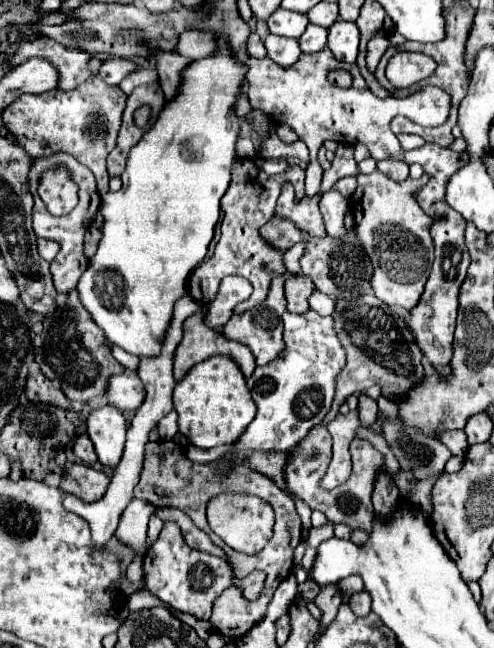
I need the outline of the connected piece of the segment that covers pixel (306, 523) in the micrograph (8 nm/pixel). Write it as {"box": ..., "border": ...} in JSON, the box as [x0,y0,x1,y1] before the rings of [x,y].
{"box":[292,497,312,531],"border":[[[292,497],[292,498],[294,498],[293,500],[296,506],[297,513],[301,518],[302,527],[309,531],[311,529],[310,521],[311,521],[312,510],[303,500],[297,497]]]}

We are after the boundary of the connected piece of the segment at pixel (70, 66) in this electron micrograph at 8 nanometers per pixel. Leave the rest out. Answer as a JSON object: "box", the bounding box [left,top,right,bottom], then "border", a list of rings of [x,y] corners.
{"box":[7,36,93,90],"border":[[[47,36],[21,44],[19,50],[7,62],[17,66],[29,58],[47,58],[49,62],[53,62],[61,74],[61,80],[59,80],[61,90],[77,88],[83,80],[87,80],[87,76],[91,76],[91,70],[87,68],[87,64],[93,58],[93,54],[67,48]]]}

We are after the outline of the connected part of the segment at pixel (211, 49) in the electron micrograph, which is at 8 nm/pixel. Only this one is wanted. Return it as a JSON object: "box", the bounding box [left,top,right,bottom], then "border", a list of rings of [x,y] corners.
{"box":[177,30,219,60],"border":[[[201,30],[183,32],[179,38],[179,46],[177,46],[177,54],[193,58],[193,60],[213,56],[217,50],[219,50],[217,34],[215,32],[201,32]]]}

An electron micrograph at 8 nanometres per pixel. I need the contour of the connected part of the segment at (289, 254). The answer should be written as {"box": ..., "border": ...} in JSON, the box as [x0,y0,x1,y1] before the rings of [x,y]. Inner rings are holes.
{"box":[285,242,305,274],"border":[[[299,242],[299,244],[295,244],[293,248],[289,248],[285,252],[285,264],[287,264],[287,272],[289,274],[295,274],[295,272],[301,270],[299,268],[299,260],[301,260],[303,252],[305,252],[305,242]]]}

